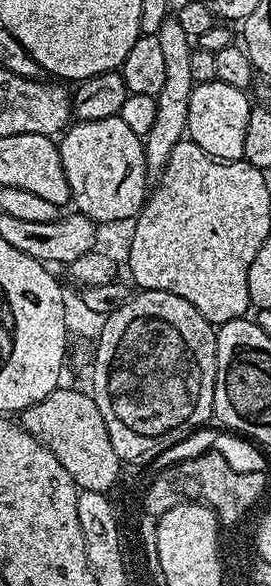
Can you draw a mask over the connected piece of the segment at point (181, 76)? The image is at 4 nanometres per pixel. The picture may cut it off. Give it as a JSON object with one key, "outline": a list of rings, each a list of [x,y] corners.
{"outline":[[[176,16],[168,17],[155,35],[158,44],[162,44],[162,60],[166,64],[166,76],[160,93],[155,95],[156,115],[154,116],[154,124],[143,139],[143,144],[144,155],[149,167],[162,168],[168,162],[174,144],[178,144],[185,137],[188,129],[188,101],[194,85],[190,72],[190,60],[194,46],[186,31],[182,29],[179,17]]]}

